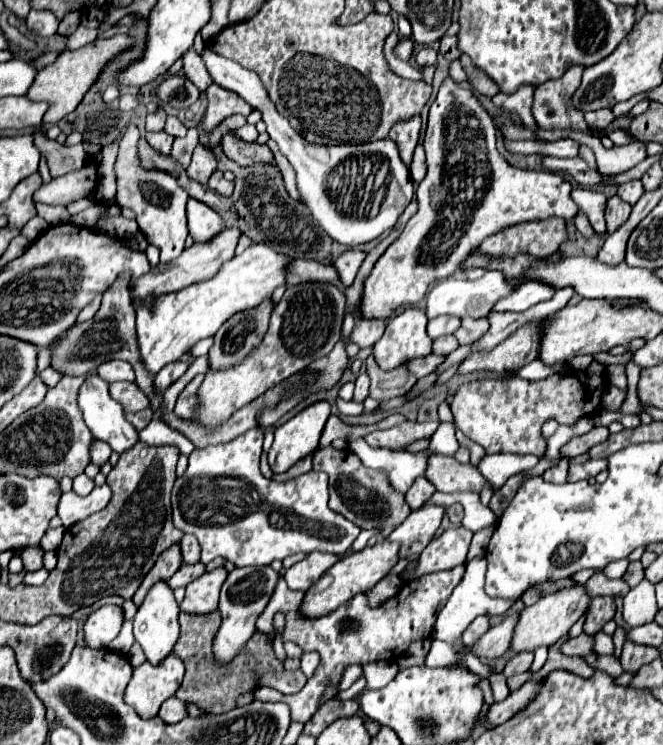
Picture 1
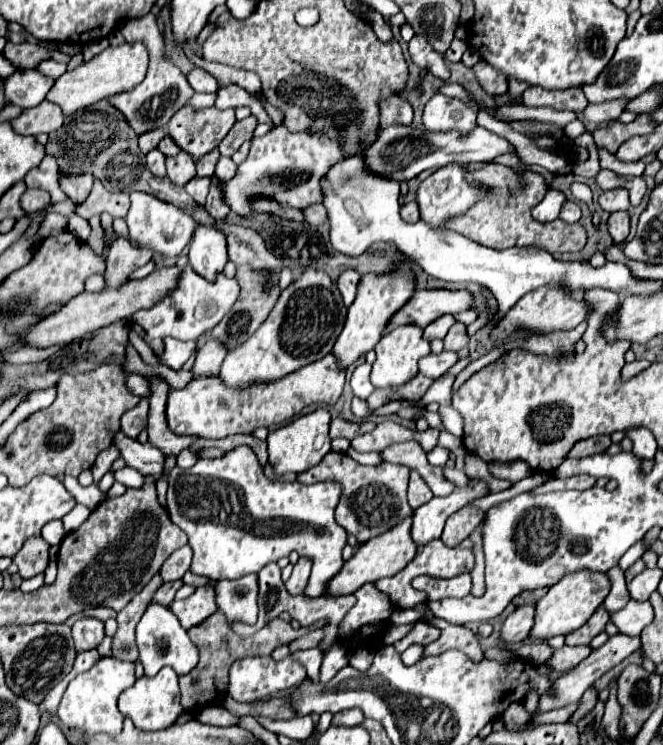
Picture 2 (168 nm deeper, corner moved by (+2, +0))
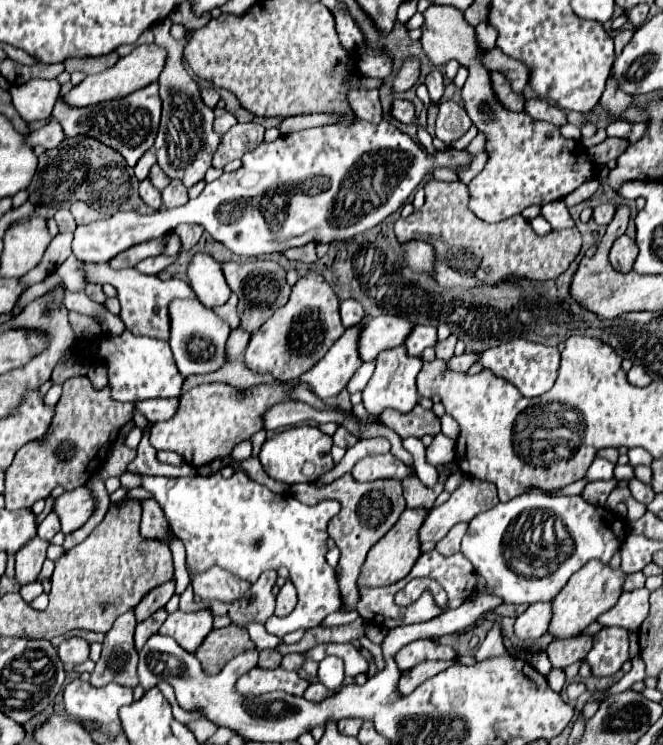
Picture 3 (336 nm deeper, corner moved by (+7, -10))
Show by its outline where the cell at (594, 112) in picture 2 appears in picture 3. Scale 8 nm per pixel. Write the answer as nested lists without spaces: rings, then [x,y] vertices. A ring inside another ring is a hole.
[[[611,73],[609,79],[607,79],[607,87],[605,87],[605,93],[603,93],[599,105],[601,105],[607,113],[619,115],[619,113],[623,113],[631,103],[633,103],[633,99],[631,99],[629,95],[625,95],[625,91],[621,91],[621,89],[617,87],[617,83],[613,83],[613,73]]]

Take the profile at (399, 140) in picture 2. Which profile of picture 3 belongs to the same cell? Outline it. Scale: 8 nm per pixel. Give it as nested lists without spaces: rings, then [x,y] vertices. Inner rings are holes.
[[[353,121],[353,125],[327,125],[315,129],[303,129],[297,133],[289,133],[285,137],[275,139],[273,143],[261,143],[255,151],[249,151],[243,157],[243,165],[233,173],[223,173],[219,179],[205,185],[203,193],[197,199],[189,199],[187,205],[177,209],[161,209],[153,215],[139,215],[135,211],[115,213],[111,219],[95,221],[91,225],[79,225],[73,239],[73,255],[83,263],[105,263],[113,259],[117,253],[149,241],[159,239],[167,233],[173,233],[177,225],[191,223],[201,225],[217,243],[225,245],[231,253],[239,257],[259,257],[267,253],[283,253],[291,247],[303,247],[307,243],[335,243],[349,241],[355,235],[361,235],[381,221],[385,221],[391,213],[403,207],[405,199],[415,191],[427,171],[433,167],[449,167],[457,169],[459,165],[467,165],[471,155],[467,151],[449,149],[447,153],[435,153],[435,157],[427,155],[419,145],[411,141],[409,135],[401,133],[389,121],[381,121],[377,125],[367,121]]]

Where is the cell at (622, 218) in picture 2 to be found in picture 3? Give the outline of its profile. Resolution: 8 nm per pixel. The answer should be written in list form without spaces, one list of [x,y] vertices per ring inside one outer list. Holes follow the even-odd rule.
[[[623,235],[621,239],[617,239],[617,243],[613,243],[609,261],[613,265],[615,271],[619,273],[629,273],[633,269],[633,263],[637,259],[637,245],[633,239],[629,239],[627,235]]]

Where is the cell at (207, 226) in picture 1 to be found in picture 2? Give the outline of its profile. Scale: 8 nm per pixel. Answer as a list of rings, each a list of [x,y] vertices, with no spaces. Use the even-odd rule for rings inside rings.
[[[198,223],[194,229],[194,237],[188,245],[188,257],[192,269],[212,281],[216,273],[224,271],[224,265],[228,261],[224,233],[214,225]]]

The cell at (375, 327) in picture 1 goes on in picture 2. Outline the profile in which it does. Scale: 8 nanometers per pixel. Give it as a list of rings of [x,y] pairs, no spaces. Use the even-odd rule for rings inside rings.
[[[330,353],[296,373],[272,383],[254,383],[242,391],[228,389],[220,377],[192,379],[184,389],[172,389],[166,403],[168,427],[176,435],[198,435],[204,439],[220,439],[234,433],[252,433],[258,427],[280,425],[298,415],[310,403],[336,403],[346,383],[346,371],[338,369],[338,361]]]

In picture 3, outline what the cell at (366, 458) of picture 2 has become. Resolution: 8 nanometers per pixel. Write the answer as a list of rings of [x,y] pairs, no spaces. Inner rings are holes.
[[[301,425],[293,427],[281,433],[275,433],[271,439],[267,439],[259,451],[259,461],[265,469],[265,473],[277,481],[283,481],[287,485],[295,483],[313,483],[319,475],[329,471],[333,467],[331,459],[331,437],[321,435],[317,427]]]

